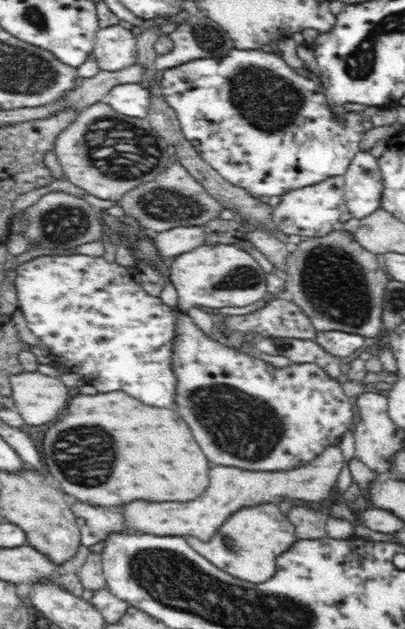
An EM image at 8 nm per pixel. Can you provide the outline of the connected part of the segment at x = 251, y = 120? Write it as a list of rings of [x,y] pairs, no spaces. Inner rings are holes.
[[[229,50],[227,56],[223,58],[199,58],[199,60],[191,60],[186,64],[165,69],[161,72],[161,90],[165,102],[175,111],[177,120],[181,127],[183,136],[197,149],[201,158],[209,166],[212,166],[223,178],[229,183],[241,187],[251,196],[259,198],[260,196],[283,196],[290,190],[311,186],[318,182],[323,182],[331,176],[341,176],[347,172],[350,162],[353,160],[357,151],[359,151],[359,142],[365,134],[363,129],[363,117],[357,111],[351,111],[346,114],[344,121],[337,121],[335,115],[331,113],[331,107],[327,106],[323,87],[319,87],[319,83],[311,82],[309,77],[299,75],[295,69],[292,69],[287,62],[281,58],[277,51],[262,50]],[[225,60],[233,60],[231,66],[225,66]]]

